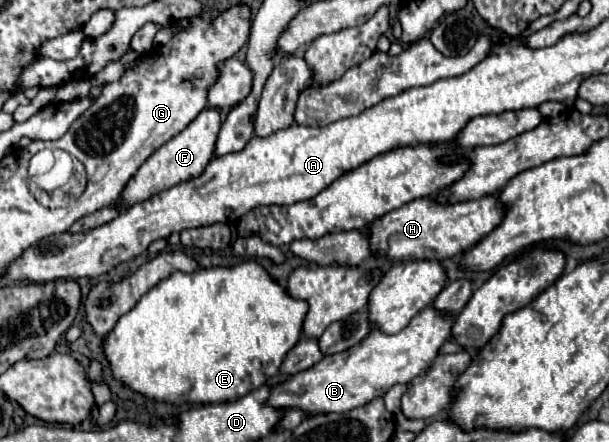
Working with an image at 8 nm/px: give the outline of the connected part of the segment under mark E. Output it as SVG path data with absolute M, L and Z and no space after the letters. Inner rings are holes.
M252 260L234 268L208 268L192 274L174 272L146 292L138 304L114 324L102 340L102 350L112 376L150 400L176 406L218 404L236 400L264 386L268 378L278 374L288 348L302 336L300 328L306 312L308 304L304 304L304 300L288 296L288 292L270 280L266 270Z

